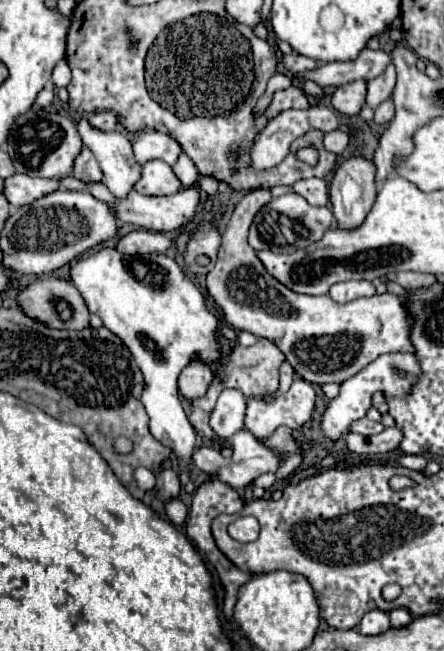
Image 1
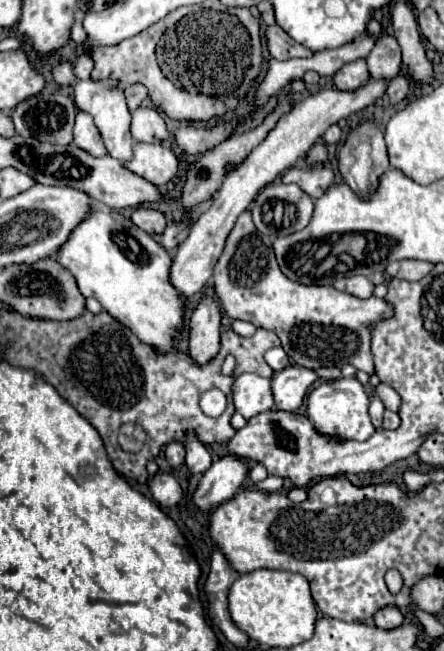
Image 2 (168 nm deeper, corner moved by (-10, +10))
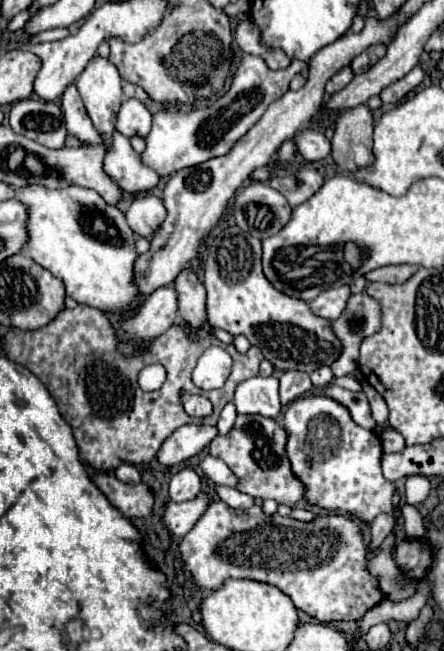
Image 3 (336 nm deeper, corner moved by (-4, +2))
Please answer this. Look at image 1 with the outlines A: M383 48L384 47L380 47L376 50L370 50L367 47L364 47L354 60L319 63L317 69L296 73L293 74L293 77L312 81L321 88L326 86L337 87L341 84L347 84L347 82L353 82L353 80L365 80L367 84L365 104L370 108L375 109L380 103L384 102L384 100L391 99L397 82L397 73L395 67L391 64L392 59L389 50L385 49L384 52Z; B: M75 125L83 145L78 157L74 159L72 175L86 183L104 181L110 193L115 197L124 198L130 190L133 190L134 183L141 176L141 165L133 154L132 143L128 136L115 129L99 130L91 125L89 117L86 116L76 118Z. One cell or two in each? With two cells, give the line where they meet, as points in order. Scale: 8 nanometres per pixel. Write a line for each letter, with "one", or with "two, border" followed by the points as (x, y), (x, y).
A: two, border (390, 62), (375, 77), (366, 81)
B: two, border (83, 145), (95, 158), (102, 172), (103, 180)

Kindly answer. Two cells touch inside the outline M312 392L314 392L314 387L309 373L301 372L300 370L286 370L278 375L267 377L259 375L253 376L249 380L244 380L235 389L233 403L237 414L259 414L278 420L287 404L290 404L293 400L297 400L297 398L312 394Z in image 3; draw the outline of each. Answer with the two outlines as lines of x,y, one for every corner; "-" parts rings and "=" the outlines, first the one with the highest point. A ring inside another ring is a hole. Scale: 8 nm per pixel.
286,370
278,374
278,377
282,409
286,408
287,404
290,404
293,400
314,392
309,373
301,372
300,370
=
253,376
238,384
233,396
237,414
259,414
278,420
282,414
279,397
279,377

